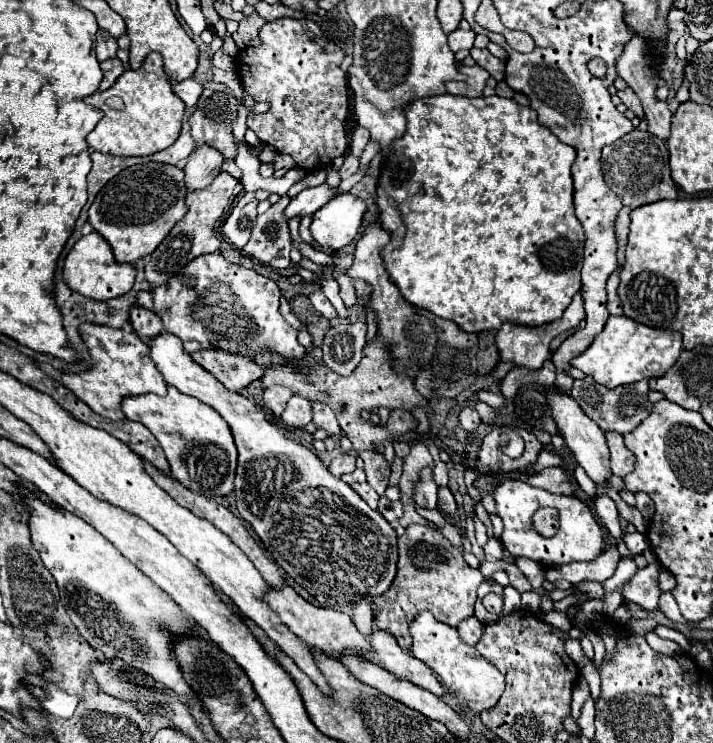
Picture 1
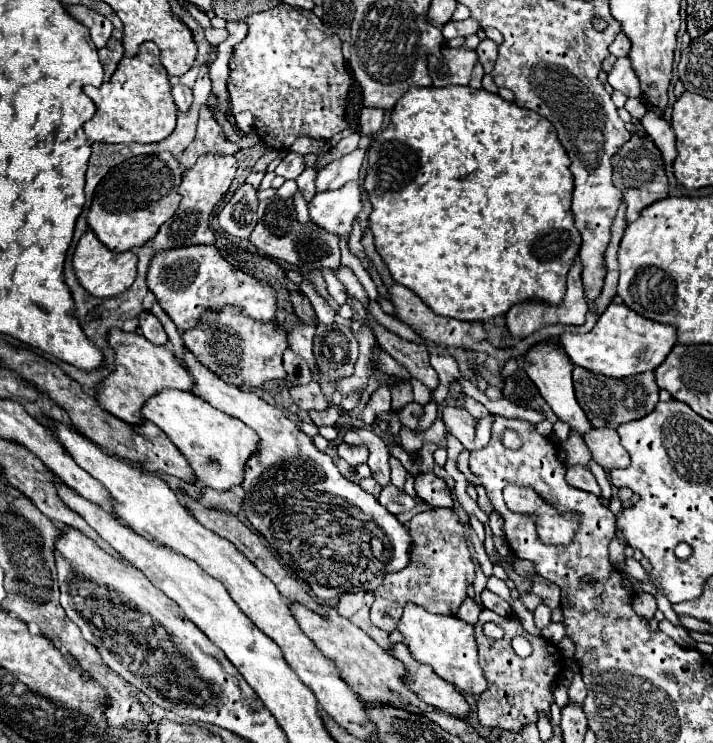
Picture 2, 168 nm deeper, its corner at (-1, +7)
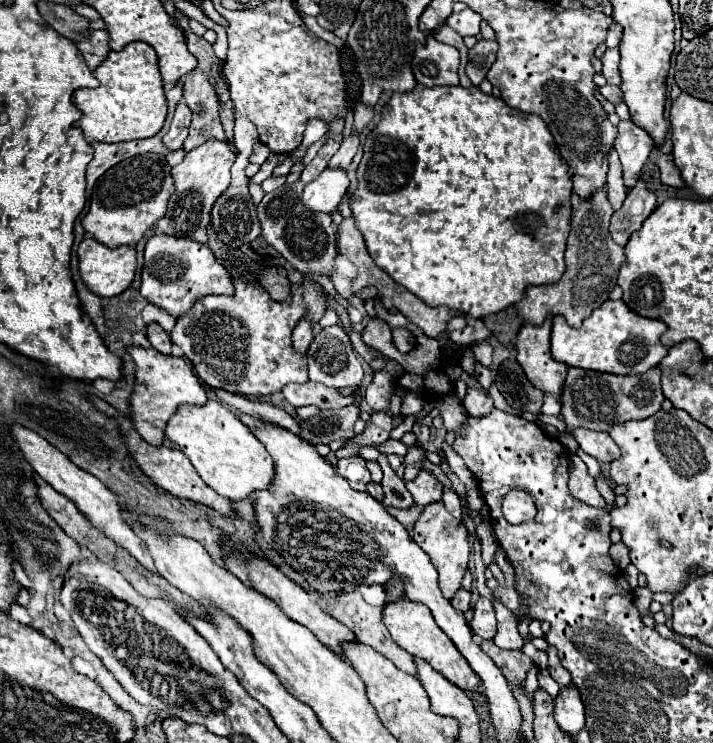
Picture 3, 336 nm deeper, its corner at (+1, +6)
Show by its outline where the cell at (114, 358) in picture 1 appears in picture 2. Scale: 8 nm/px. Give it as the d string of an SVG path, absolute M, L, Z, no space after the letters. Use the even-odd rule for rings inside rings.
M120 329L110 331L108 343L116 353L116 371L104 379L96 399L102 409L110 411L118 419L122 419L130 425L140 425L140 423L144 423L144 417L140 411L152 395L156 395L164 389L180 389L180 391L194 389L192 375L184 369L184 365L174 357L174 353L170 349L152 345L140 333L126 333Z

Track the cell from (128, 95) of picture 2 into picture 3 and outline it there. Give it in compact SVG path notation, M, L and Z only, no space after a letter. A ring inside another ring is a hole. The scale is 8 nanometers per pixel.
M144 42L128 44L120 52L110 52L110 56L94 70L100 86L94 90L76 90L72 100L82 110L82 118L76 122L82 128L88 142L124 142L150 138L164 126L168 104L162 88L162 78L158 72L158 58L152 46Z

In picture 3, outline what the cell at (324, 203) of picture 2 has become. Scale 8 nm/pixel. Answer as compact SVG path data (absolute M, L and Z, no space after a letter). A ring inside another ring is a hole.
M326 168L314 182L306 184L302 202L312 212L334 214L334 212L338 212L340 202L346 196L348 184L350 184L350 180L344 170Z

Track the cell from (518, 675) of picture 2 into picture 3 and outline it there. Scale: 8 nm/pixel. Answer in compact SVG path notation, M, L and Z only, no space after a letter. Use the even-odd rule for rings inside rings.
M482 640L480 648L496 662L496 666L502 670L502 674L504 674L510 682L520 682L520 684L524 684L526 672L528 672L530 668L534 668L534 662L532 662L522 650L498 648L498 646L494 644L494 640Z

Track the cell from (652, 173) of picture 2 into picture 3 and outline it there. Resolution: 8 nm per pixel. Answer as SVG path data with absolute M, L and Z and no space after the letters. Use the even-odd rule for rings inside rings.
M638 180L636 186L628 190L624 206L612 214L610 220L610 234L616 244L624 246L632 232L636 232L642 222L654 212L656 208L656 196L652 190L648 190L646 182Z

